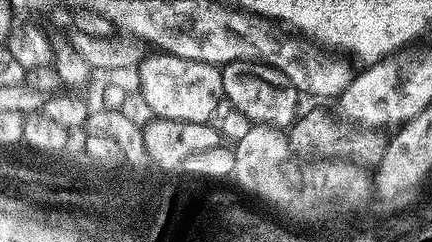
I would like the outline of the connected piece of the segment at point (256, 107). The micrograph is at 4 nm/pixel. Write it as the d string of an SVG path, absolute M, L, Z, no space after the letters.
M249 58L234 59L231 63L221 64L222 93L225 102L227 104L230 102L244 118L251 119L249 121L251 124L265 125L270 129L291 128L300 115L298 88L292 85L292 81L273 62Z

